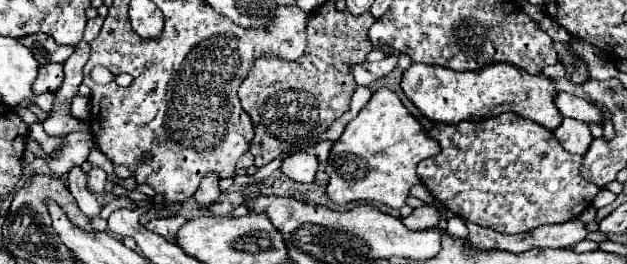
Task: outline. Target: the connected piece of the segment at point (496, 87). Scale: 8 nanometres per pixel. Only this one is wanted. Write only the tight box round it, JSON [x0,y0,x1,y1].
[402,63,562,131]

